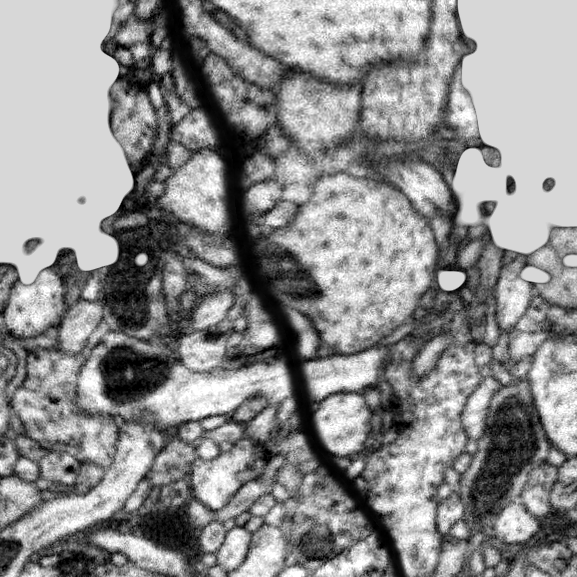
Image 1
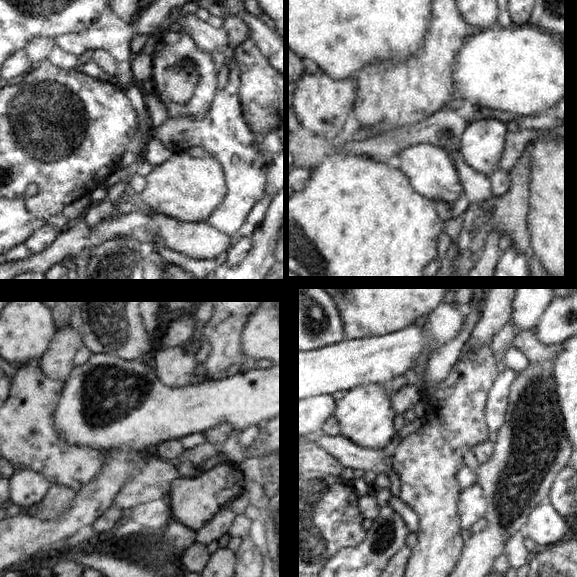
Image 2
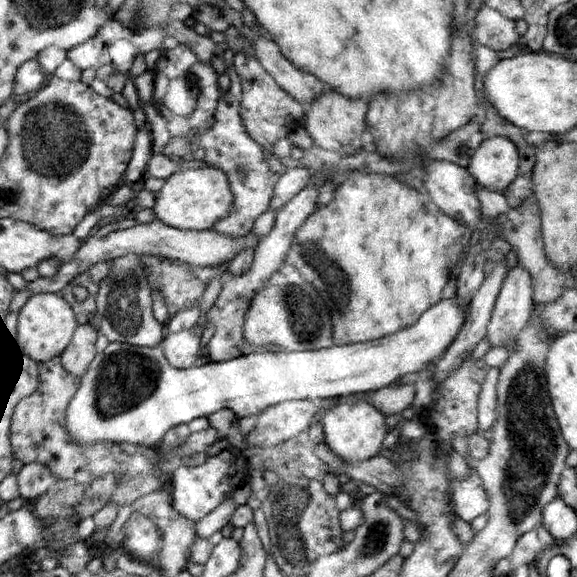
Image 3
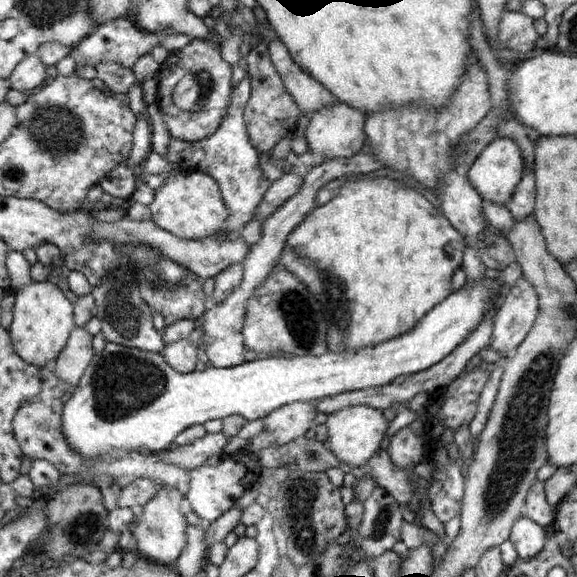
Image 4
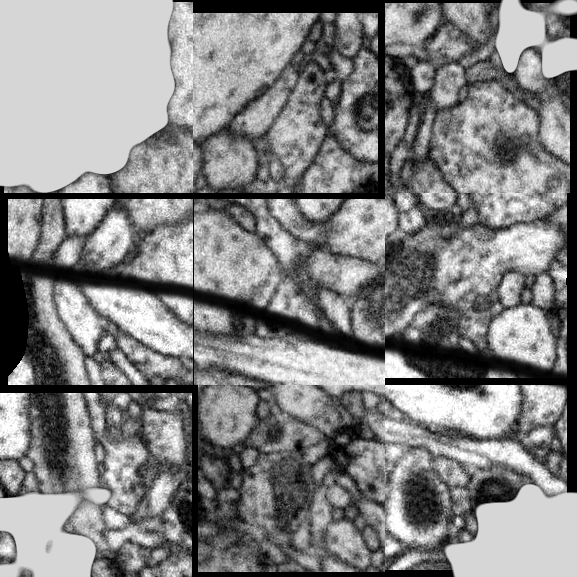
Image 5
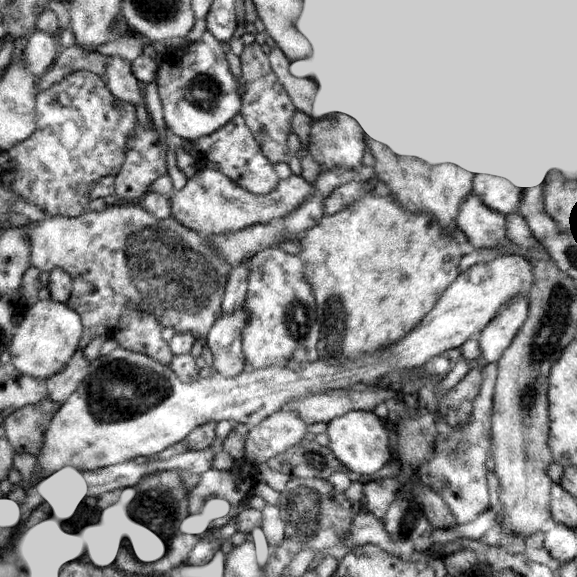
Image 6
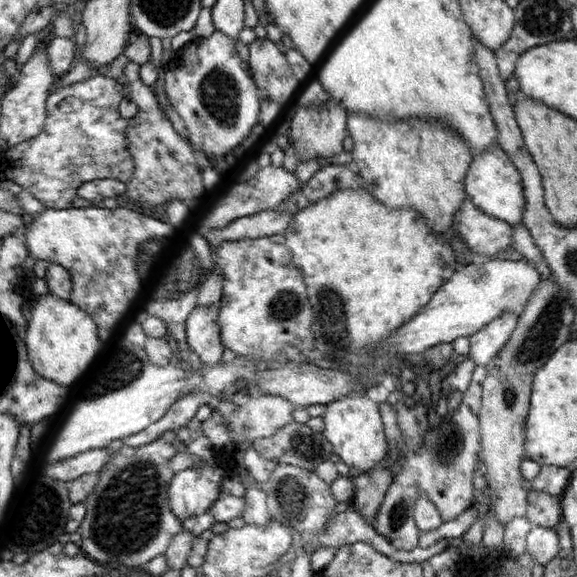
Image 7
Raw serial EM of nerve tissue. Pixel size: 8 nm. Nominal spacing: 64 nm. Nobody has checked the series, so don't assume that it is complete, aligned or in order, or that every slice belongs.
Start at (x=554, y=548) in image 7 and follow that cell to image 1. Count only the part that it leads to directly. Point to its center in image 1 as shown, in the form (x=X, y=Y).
(x=514, y=524)

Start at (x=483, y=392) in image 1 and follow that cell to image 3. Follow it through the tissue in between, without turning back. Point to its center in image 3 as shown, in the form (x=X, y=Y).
(x=488, y=402)

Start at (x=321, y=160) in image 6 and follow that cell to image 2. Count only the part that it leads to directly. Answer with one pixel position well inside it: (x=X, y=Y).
(x=324, y=105)

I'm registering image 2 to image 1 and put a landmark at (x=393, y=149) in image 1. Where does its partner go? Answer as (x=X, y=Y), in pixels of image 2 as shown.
(x=388, y=125)

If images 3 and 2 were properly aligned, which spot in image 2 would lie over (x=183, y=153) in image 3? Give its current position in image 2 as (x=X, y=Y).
(x=181, y=141)

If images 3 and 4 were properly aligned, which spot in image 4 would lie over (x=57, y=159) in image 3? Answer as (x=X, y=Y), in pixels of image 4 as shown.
(x=56, y=145)

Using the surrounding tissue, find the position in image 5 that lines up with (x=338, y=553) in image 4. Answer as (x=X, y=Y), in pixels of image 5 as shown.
(x=245, y=539)

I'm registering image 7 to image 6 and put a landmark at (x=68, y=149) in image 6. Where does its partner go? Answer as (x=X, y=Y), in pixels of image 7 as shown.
(x=67, y=149)

